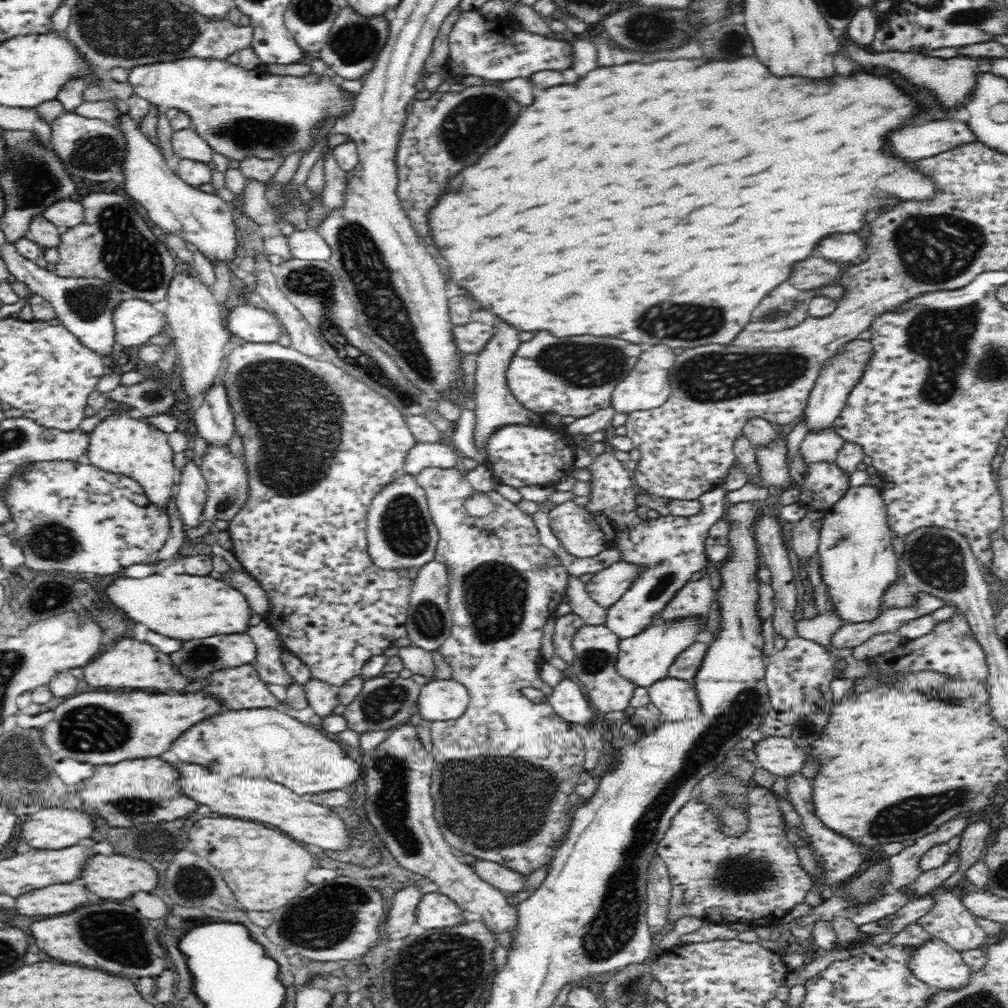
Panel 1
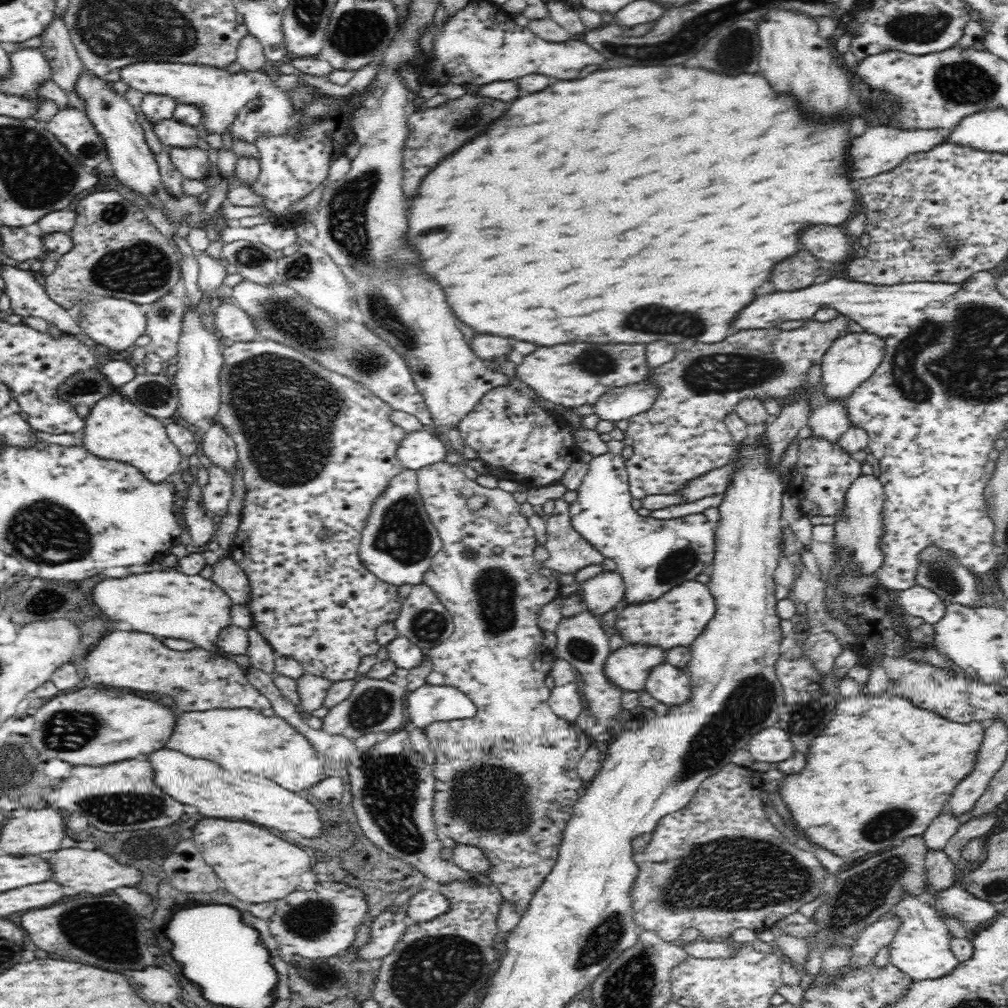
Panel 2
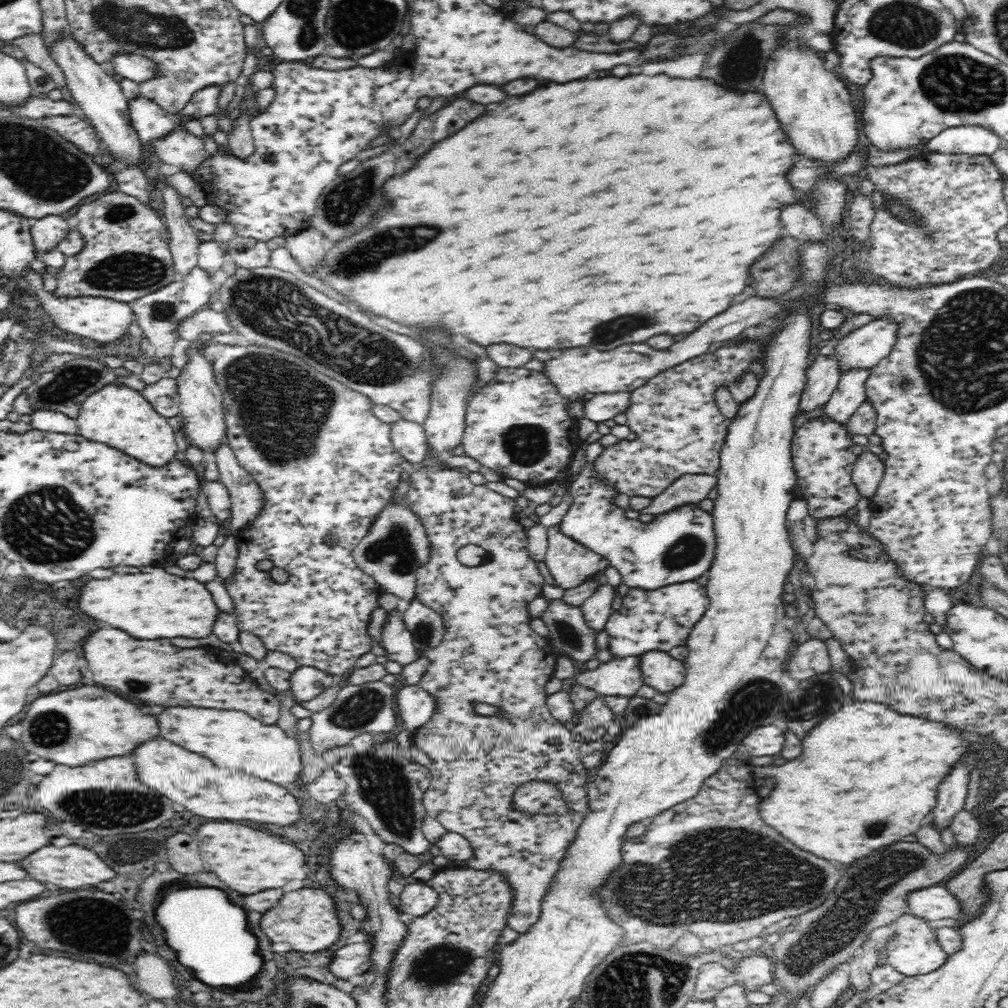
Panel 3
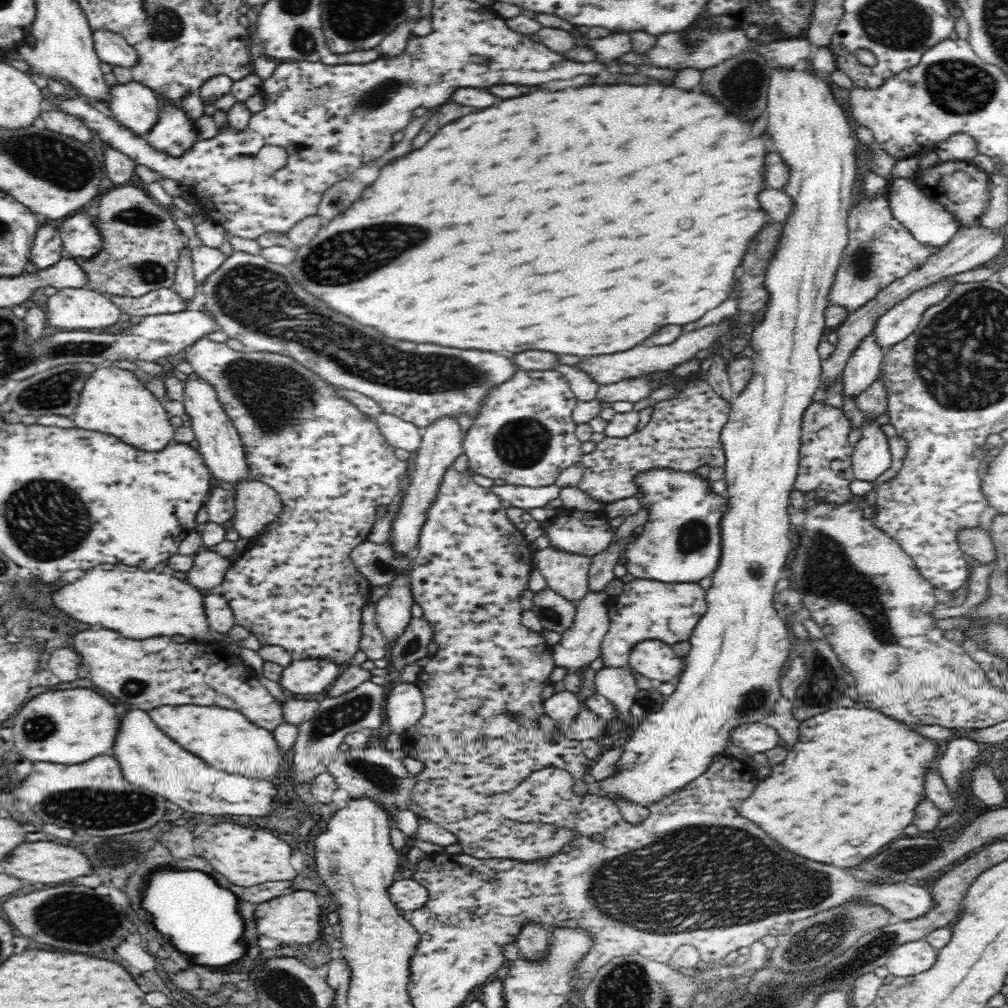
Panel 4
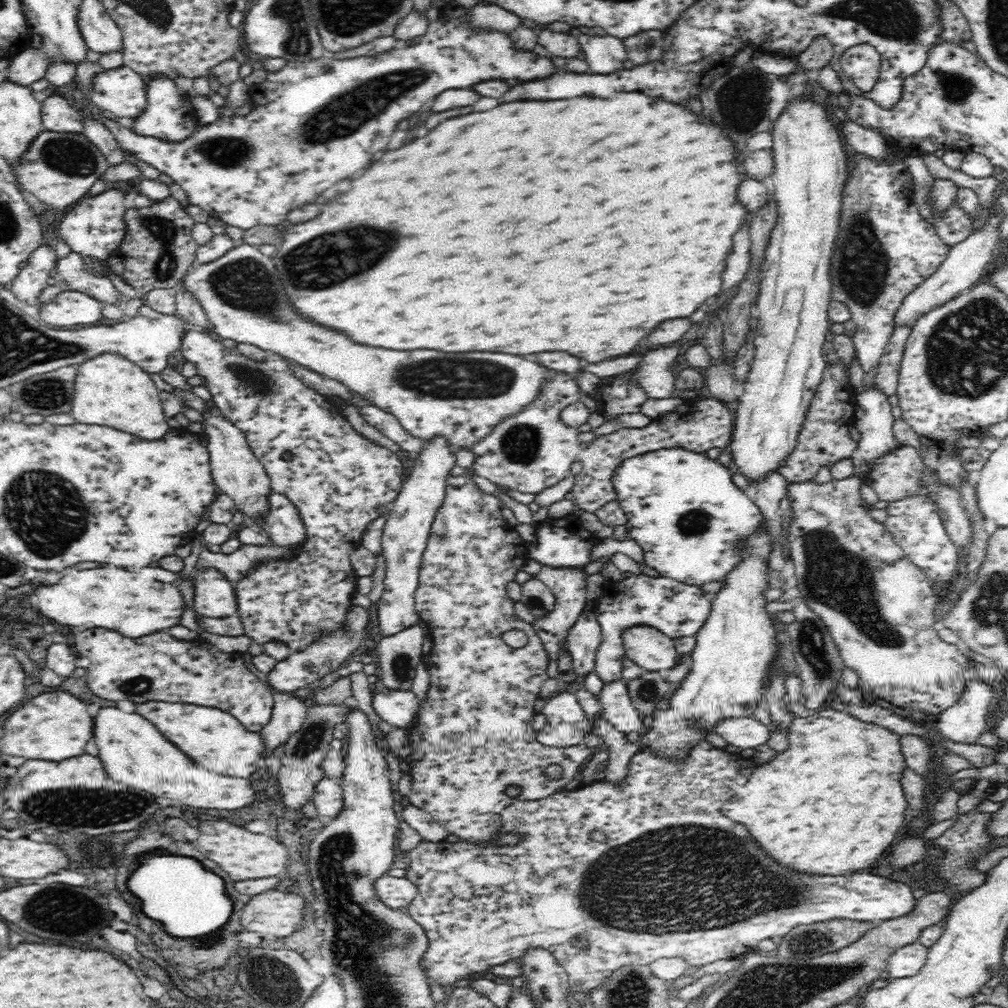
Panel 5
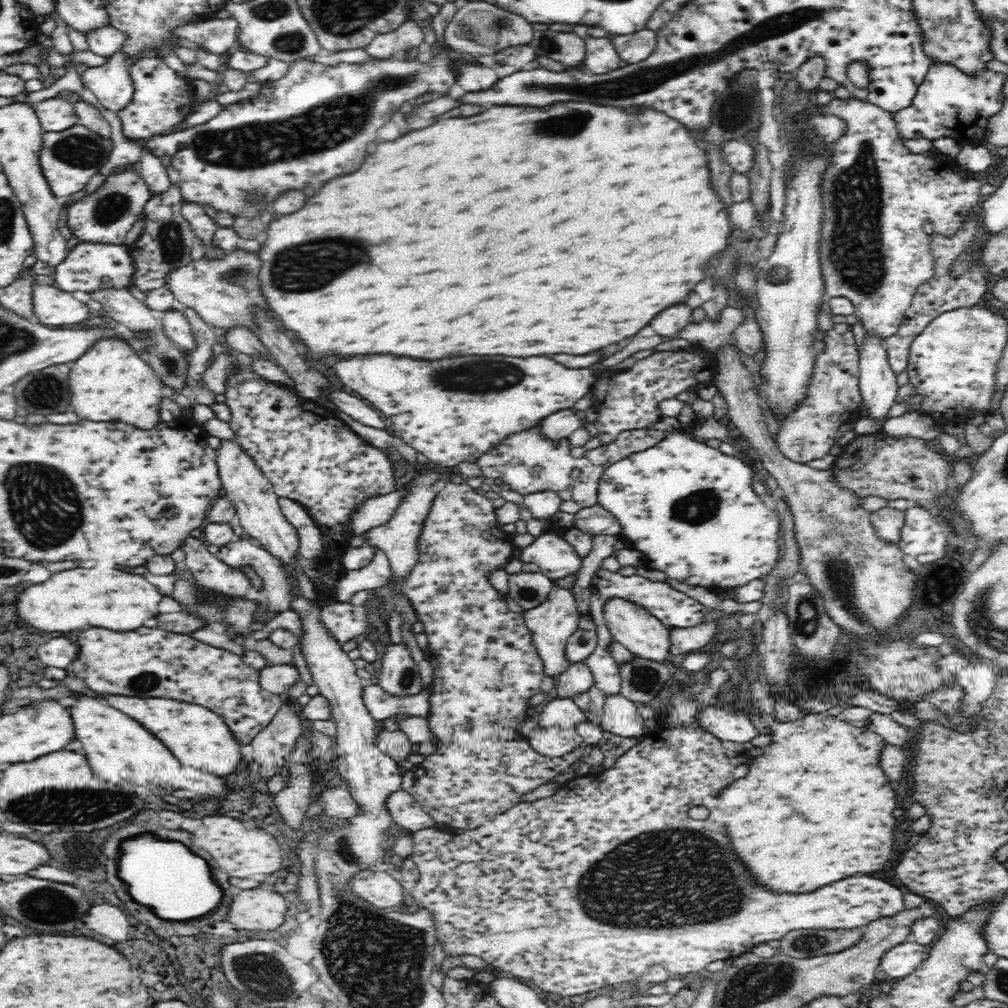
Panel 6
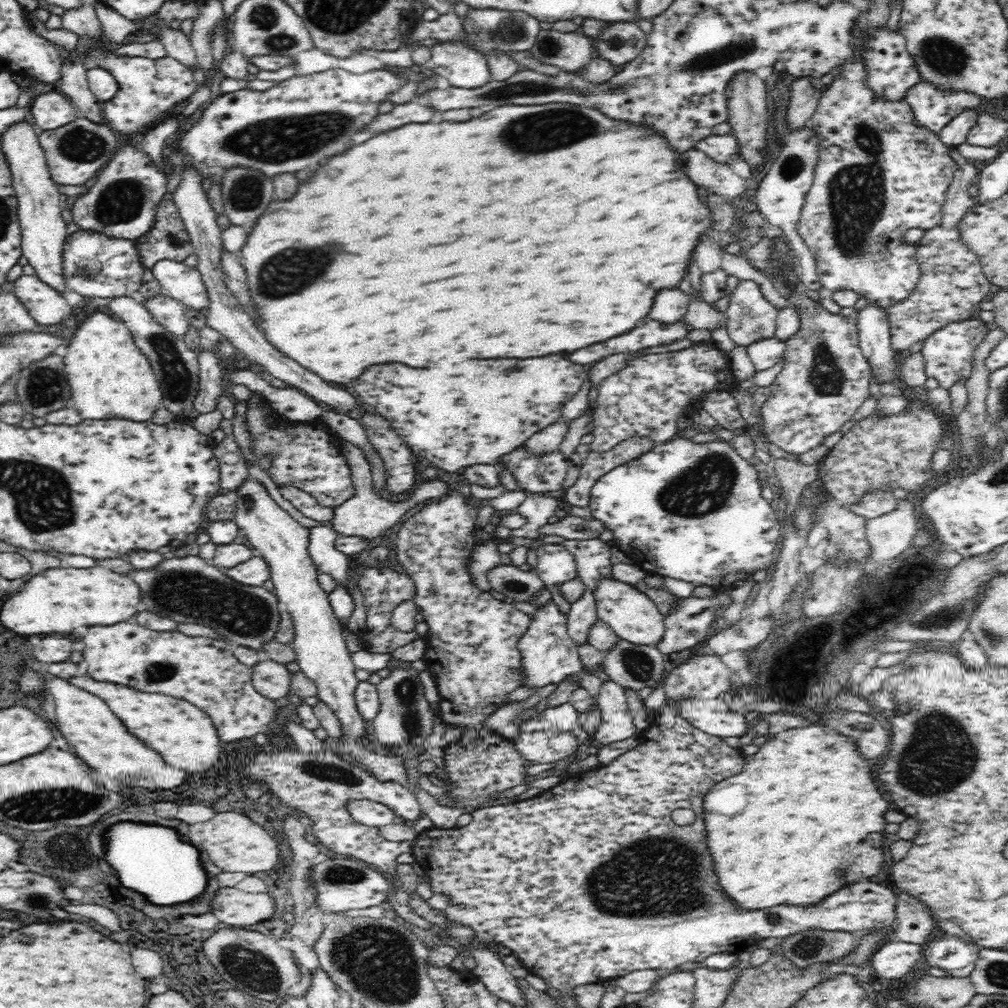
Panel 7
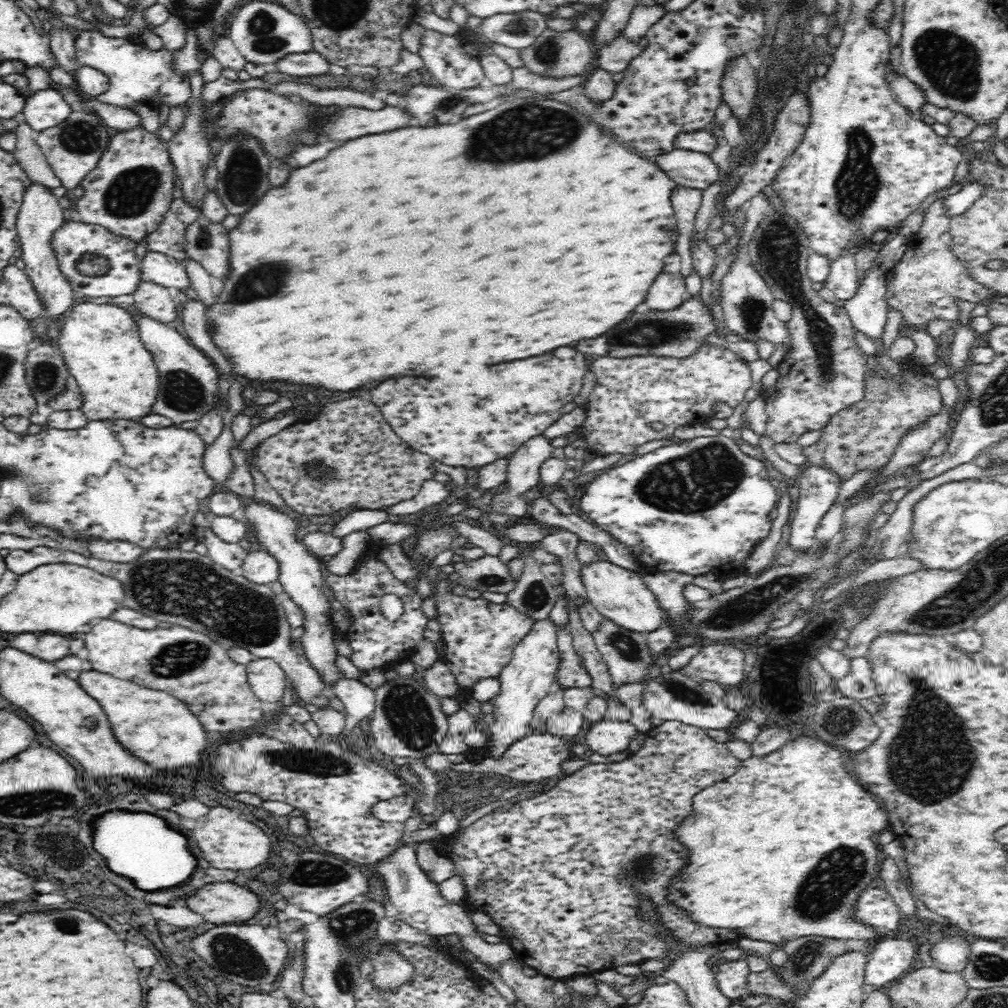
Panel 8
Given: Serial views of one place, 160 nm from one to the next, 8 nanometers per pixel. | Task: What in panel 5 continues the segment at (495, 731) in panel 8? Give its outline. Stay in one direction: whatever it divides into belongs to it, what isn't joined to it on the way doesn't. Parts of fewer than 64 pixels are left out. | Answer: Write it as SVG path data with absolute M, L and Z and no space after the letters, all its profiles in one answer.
M542 567L536 576L552 591L554 595L554 608L532 622L536 634L542 641L542 646L549 654L548 662L557 661L559 652L565 646L569 630L584 612L586 606L586 572L582 568L552 568Z

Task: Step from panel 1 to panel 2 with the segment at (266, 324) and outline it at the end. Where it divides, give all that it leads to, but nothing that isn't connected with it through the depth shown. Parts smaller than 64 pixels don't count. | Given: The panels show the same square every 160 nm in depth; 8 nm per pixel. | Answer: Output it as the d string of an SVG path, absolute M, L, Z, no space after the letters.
M224 300L216 304L214 311L216 329L221 337L254 341L257 336L256 326L240 307Z

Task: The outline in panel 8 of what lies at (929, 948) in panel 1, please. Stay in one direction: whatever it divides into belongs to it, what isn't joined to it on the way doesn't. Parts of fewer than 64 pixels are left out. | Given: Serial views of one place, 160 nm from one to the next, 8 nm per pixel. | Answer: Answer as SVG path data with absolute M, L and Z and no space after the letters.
M882 939L872 950L865 968L866 984L886 986L913 969L914 944L904 939Z

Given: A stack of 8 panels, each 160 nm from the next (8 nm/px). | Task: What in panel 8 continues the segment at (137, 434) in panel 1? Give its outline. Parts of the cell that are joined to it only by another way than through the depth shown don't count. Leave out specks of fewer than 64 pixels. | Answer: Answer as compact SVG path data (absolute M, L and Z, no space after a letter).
M83 302L73 306L69 317L65 318L63 330L58 338L58 344L60 344L60 350L64 354L65 363L69 368L72 376L76 379L79 384L79 388L82 389L82 395L84 395L84 404L81 409L85 412L85 415L90 421L115 421L116 419L126 420L137 420L142 416L146 416L150 413L150 408L155 406L155 400L159 392L159 374L155 360L153 359L152 353L144 346L142 339L140 339L140 331L138 331L138 322L134 320L132 314L120 305L116 304L102 304L98 305L91 302Z

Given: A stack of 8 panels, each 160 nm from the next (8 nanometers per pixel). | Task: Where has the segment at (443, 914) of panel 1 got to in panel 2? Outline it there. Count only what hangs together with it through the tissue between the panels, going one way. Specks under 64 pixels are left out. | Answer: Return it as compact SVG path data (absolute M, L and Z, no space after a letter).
M420 890L413 893L407 905L407 915L414 922L433 921L450 908L450 901L440 892L434 890Z

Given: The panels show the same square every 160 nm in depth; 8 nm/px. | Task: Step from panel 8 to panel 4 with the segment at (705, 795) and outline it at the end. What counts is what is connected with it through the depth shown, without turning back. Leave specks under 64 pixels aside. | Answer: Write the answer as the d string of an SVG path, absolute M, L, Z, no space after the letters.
M864 705L830 709L818 716L799 721L800 738L786 759L772 767L772 773L759 780L746 800L740 800L740 815L758 824L770 838L778 840L786 850L814 862L838 868L860 866L882 846L903 836L906 826L913 824L915 811L924 792L925 771L933 765L938 741L916 733L902 721L886 718Z

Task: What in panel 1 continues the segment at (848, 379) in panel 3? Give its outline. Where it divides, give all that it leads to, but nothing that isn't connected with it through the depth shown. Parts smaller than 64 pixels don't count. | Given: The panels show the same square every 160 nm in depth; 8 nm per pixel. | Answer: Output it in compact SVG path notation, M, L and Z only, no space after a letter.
M835 428L808 430L799 446L799 452L807 465L810 462L834 462L844 440L835 432Z

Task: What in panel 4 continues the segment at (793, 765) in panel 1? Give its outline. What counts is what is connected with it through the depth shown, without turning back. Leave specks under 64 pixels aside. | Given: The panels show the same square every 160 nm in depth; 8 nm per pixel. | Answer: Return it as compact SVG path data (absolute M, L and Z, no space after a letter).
M764 721L740 724L730 732L730 746L742 748L749 754L765 753L780 744L779 734Z

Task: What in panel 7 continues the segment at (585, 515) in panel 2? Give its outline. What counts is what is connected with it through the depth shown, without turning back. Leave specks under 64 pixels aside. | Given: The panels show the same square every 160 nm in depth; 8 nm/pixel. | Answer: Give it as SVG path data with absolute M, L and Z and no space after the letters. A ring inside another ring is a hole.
M676 435L670 441L659 442L654 448L646 451L646 454L641 454L626 464L614 467L614 470L610 470L602 478L599 478L590 490L588 508L590 508L594 519L602 521L604 526L612 531L613 546L628 555L630 562L638 568L646 572L660 574L663 577L686 580L694 585L713 586L722 591L738 580L750 578L756 570L769 567L772 558L774 558L774 548L780 540L780 530L784 528L784 525L775 516L775 504L768 503L761 495L762 475L761 466L756 461L747 461L740 457L730 441L705 439L702 443L694 443L690 439ZM544 544L536 549L535 573L551 588L577 577L576 561L561 544Z

